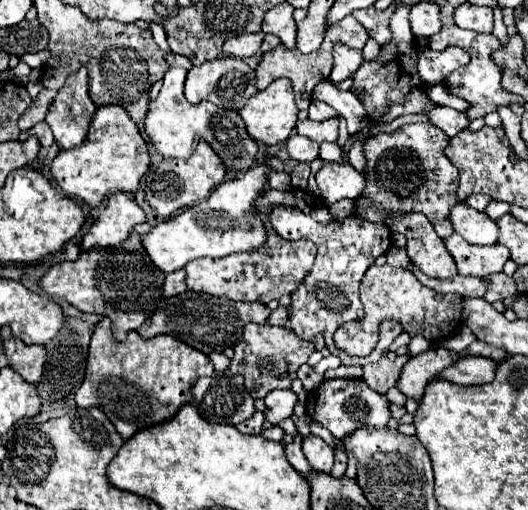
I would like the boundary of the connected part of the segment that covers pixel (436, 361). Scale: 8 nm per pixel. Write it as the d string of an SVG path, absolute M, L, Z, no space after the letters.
M444 347L428 349L408 359L406 367L402 367L402 375L396 387L412 399L420 399L428 381L432 381L442 369L458 361L458 353L448 351Z

